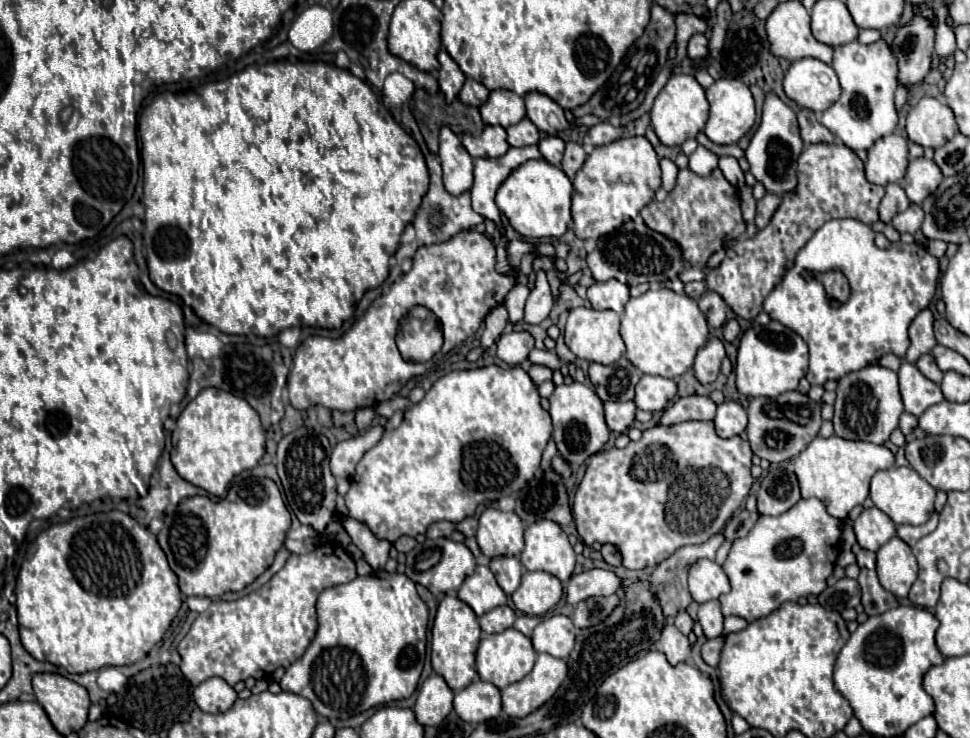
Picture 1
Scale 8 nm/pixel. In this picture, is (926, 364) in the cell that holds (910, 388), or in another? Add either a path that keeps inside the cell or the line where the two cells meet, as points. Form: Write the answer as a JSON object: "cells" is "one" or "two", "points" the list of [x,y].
{"cells":"two","points":[[916,363],[917,368],[919,368],[919,370],[927,378],[929,378],[929,380],[932,380],[933,382],[935,382],[935,384],[940,385]]}

